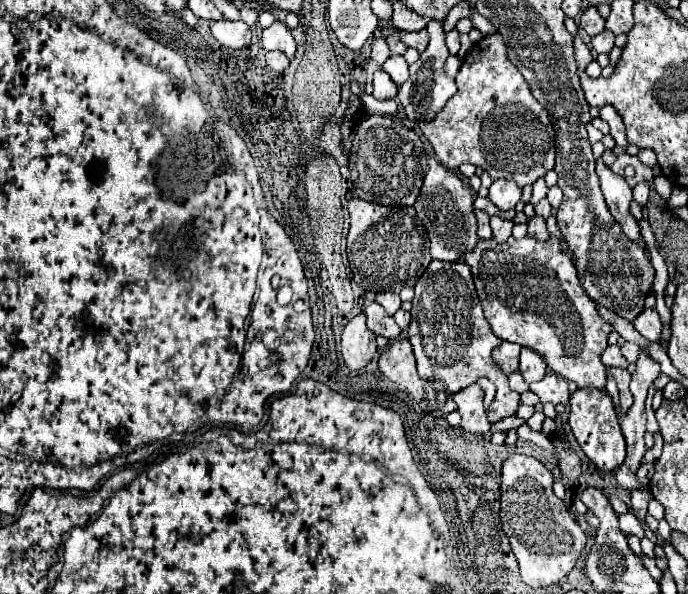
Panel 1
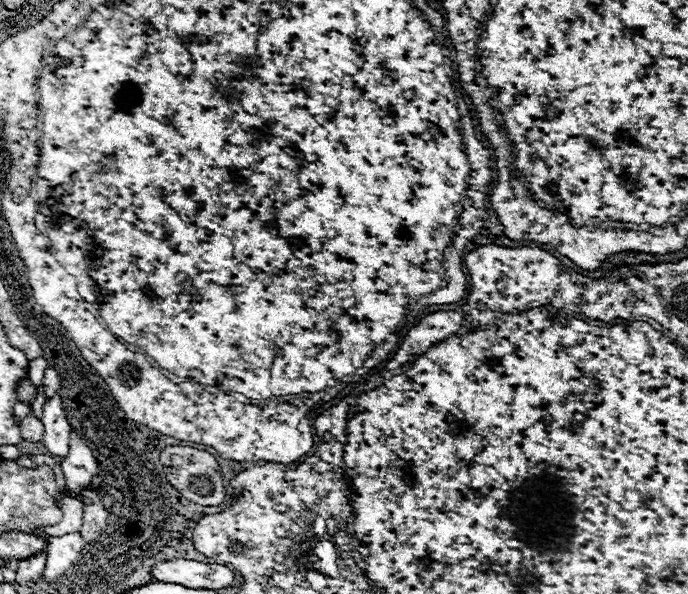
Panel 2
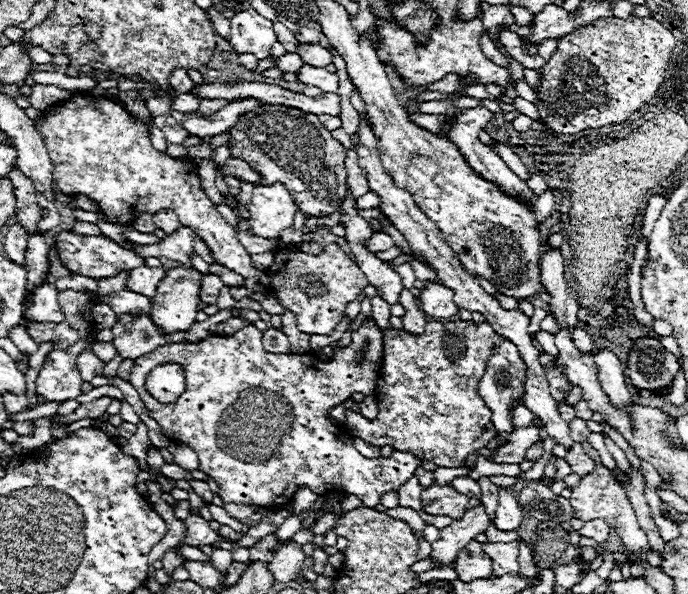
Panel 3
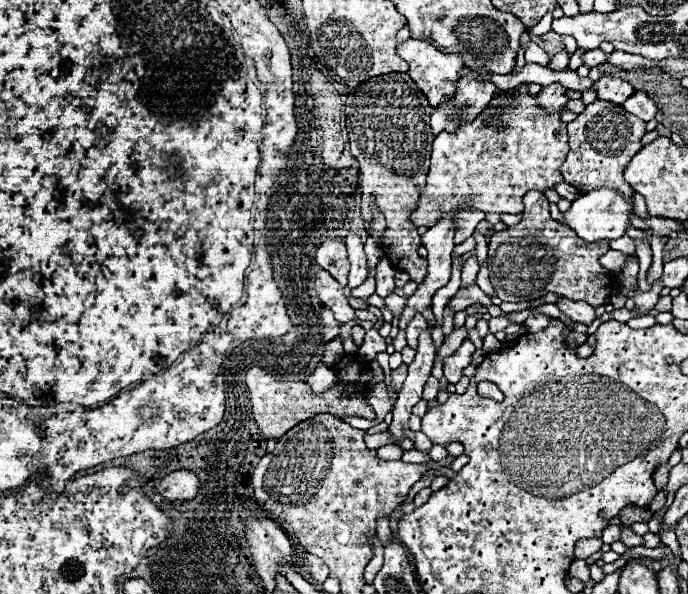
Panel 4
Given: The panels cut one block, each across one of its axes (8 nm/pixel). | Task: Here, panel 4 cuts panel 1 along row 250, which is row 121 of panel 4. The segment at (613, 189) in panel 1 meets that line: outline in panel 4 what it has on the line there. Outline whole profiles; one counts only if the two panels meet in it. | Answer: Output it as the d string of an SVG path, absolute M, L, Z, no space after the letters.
M634 92L626 102L624 102L624 108L628 108L628 112L640 116L644 122L650 122L656 112L658 112L658 106L652 98L648 98L646 92Z

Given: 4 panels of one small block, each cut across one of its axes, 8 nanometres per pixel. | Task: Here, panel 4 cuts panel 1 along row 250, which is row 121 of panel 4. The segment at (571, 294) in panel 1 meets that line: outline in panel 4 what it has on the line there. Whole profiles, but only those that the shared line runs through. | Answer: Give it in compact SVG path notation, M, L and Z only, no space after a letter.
M522 84L520 88L510 88L504 92L504 96L494 96L492 102L482 110L482 114L476 116L476 120L462 124L458 128L458 134L442 132L436 136L432 164L428 170L428 184L410 220L416 222L418 226L432 226L444 214L452 214L466 204L482 212L522 214L524 212L522 198L526 192L554 190L554 186L562 182L560 166L564 164L566 156L568 156L568 134L566 124L560 120L560 112L546 114L536 102L536 96L528 94L528 84Z

